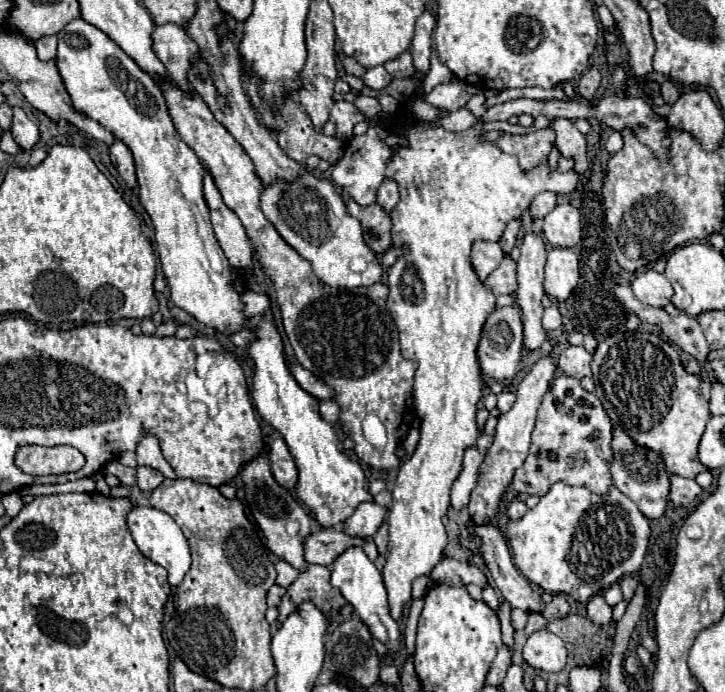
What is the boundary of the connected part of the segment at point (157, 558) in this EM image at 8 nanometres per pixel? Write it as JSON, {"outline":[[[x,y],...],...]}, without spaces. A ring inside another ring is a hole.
{"outline":[[[135,506],[129,514],[127,514],[127,526],[131,530],[131,536],[137,544],[137,548],[141,550],[143,556],[147,556],[151,562],[163,566],[169,572],[169,584],[177,586],[183,576],[187,574],[189,566],[191,566],[191,554],[189,554],[189,544],[187,538],[183,536],[181,528],[175,524],[175,520],[151,506]]]}

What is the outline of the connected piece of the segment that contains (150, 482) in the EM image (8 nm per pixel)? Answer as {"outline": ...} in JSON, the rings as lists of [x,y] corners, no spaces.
{"outline":[[[139,466],[139,468],[137,468],[137,480],[139,480],[139,482],[137,482],[139,490],[151,492],[151,490],[155,490],[155,488],[163,482],[163,474],[157,472],[157,470],[153,470],[153,468]]]}

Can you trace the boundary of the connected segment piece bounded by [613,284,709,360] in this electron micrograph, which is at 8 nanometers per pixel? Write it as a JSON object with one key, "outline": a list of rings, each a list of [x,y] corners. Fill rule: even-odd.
{"outline":[[[615,284],[613,288],[617,300],[625,304],[625,308],[633,314],[637,314],[641,320],[647,320],[649,324],[661,326],[663,334],[675,342],[683,352],[691,354],[697,360],[705,360],[709,352],[709,344],[705,340],[705,334],[699,326],[699,322],[693,316],[679,314],[679,316],[669,316],[663,308],[653,308],[643,302],[639,302],[627,284]]]}

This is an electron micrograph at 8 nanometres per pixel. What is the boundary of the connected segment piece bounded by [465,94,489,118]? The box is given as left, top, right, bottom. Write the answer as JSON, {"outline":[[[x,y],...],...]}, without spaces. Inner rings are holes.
{"outline":[[[475,94],[475,96],[469,100],[469,104],[467,104],[465,108],[469,108],[477,118],[481,118],[481,116],[489,110],[489,108],[487,108],[487,100],[485,100],[483,94]]]}

